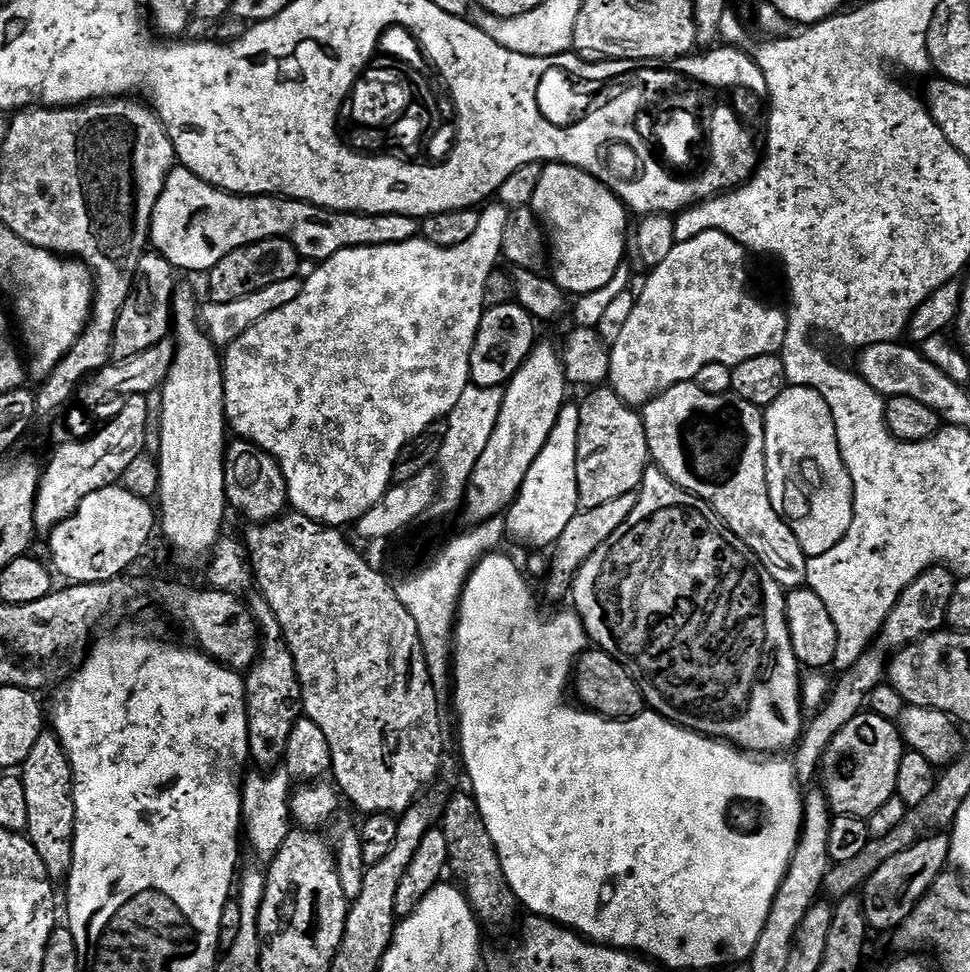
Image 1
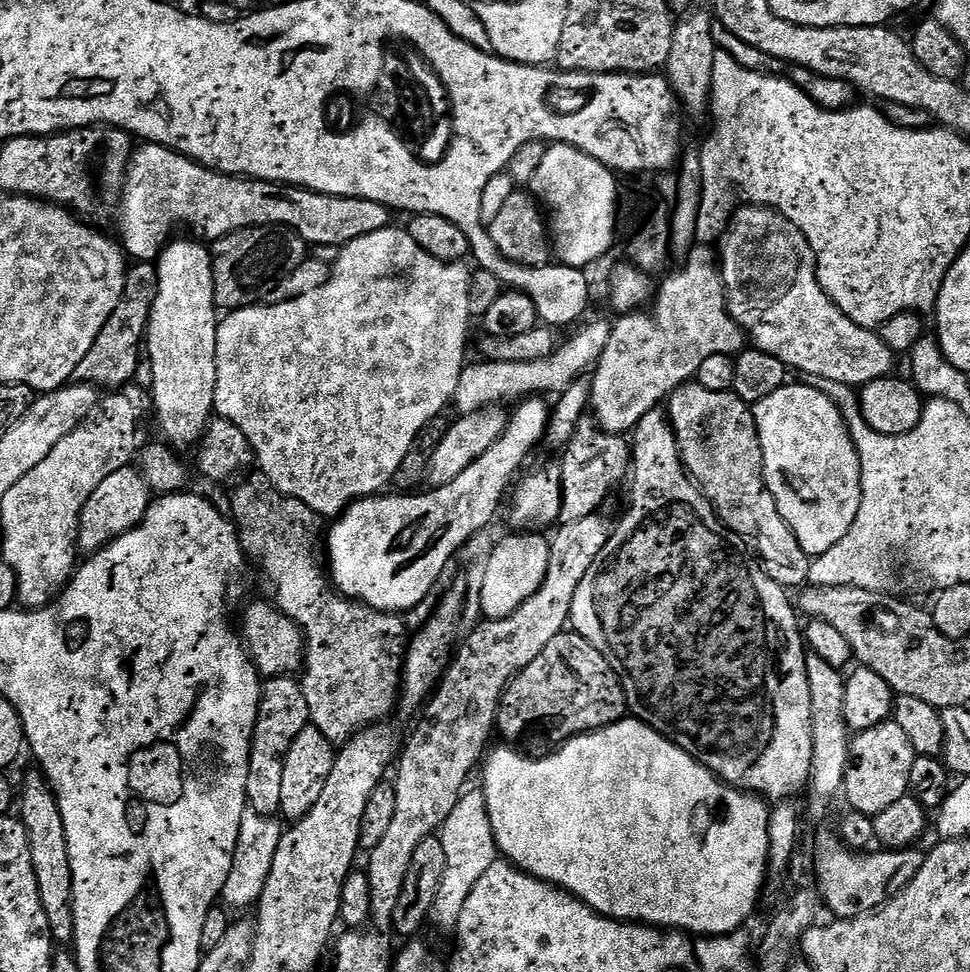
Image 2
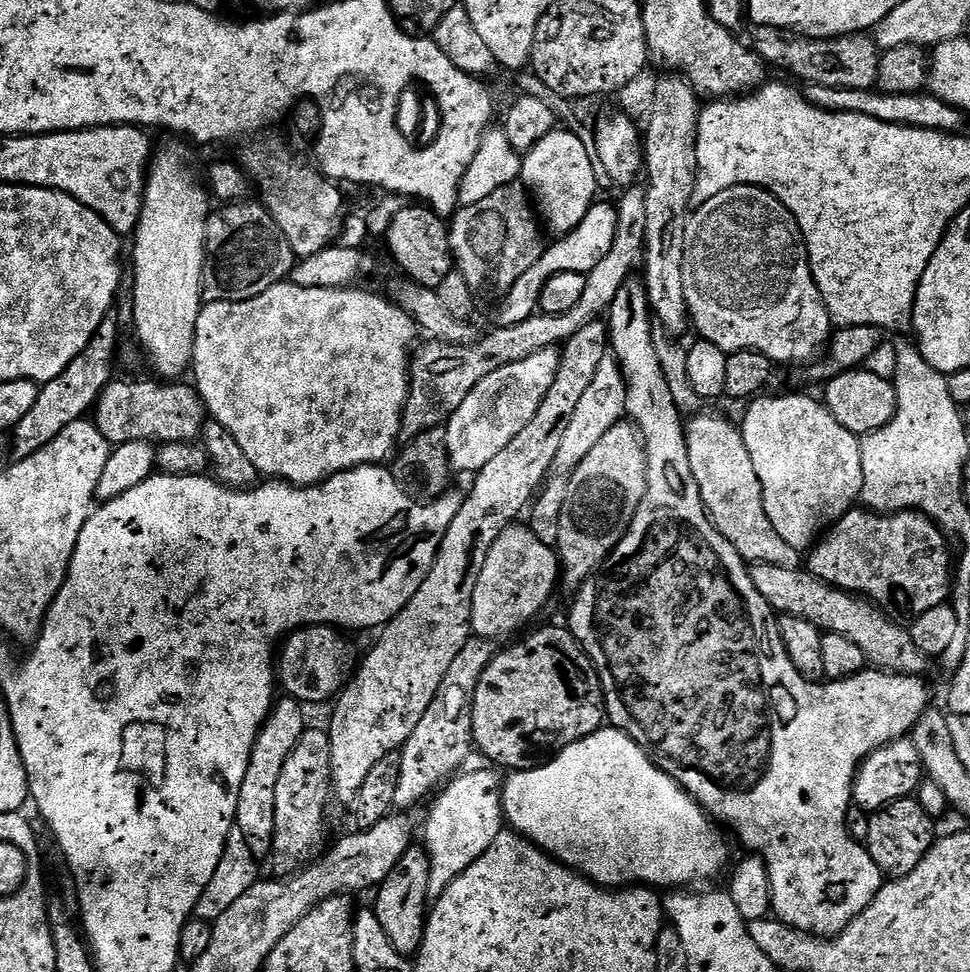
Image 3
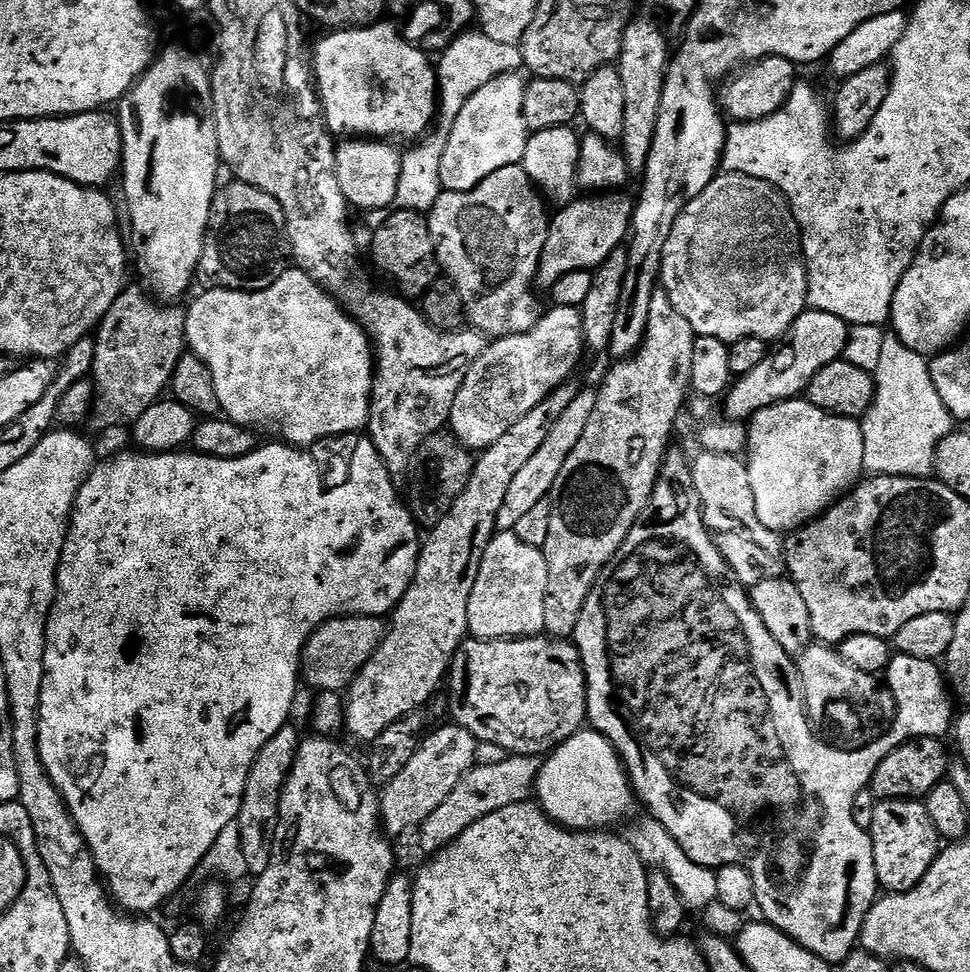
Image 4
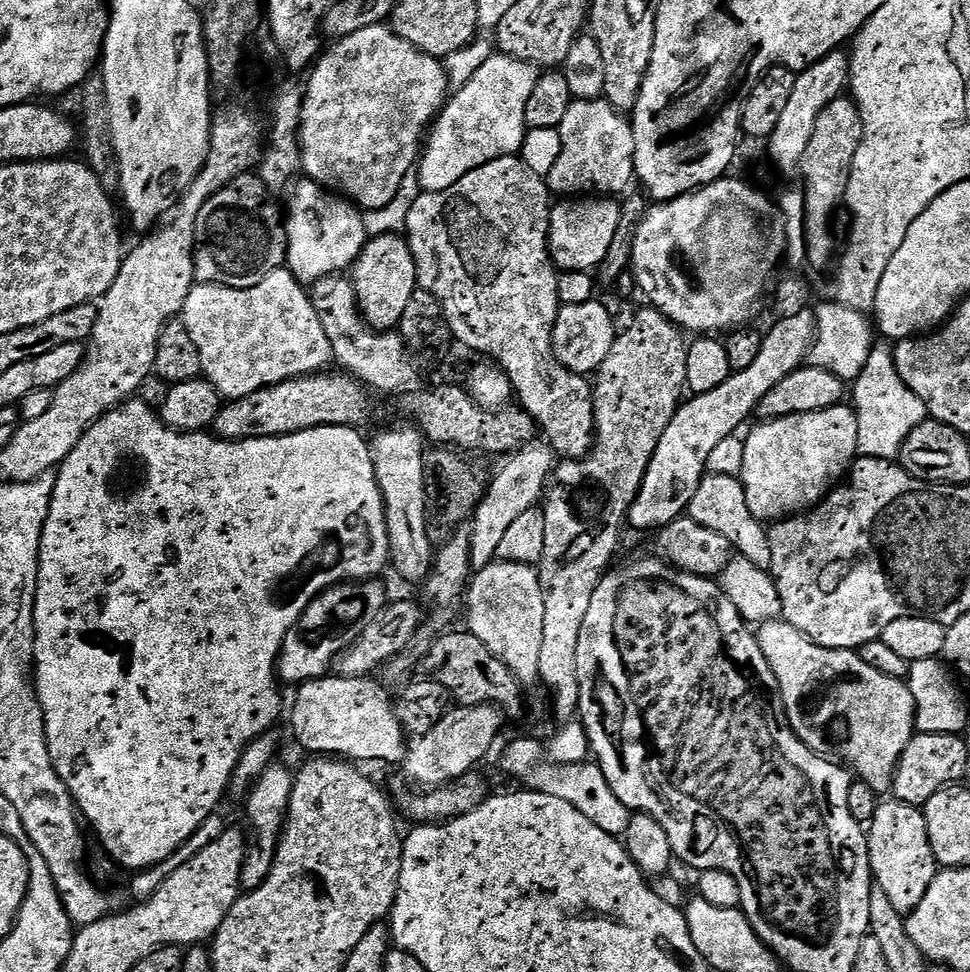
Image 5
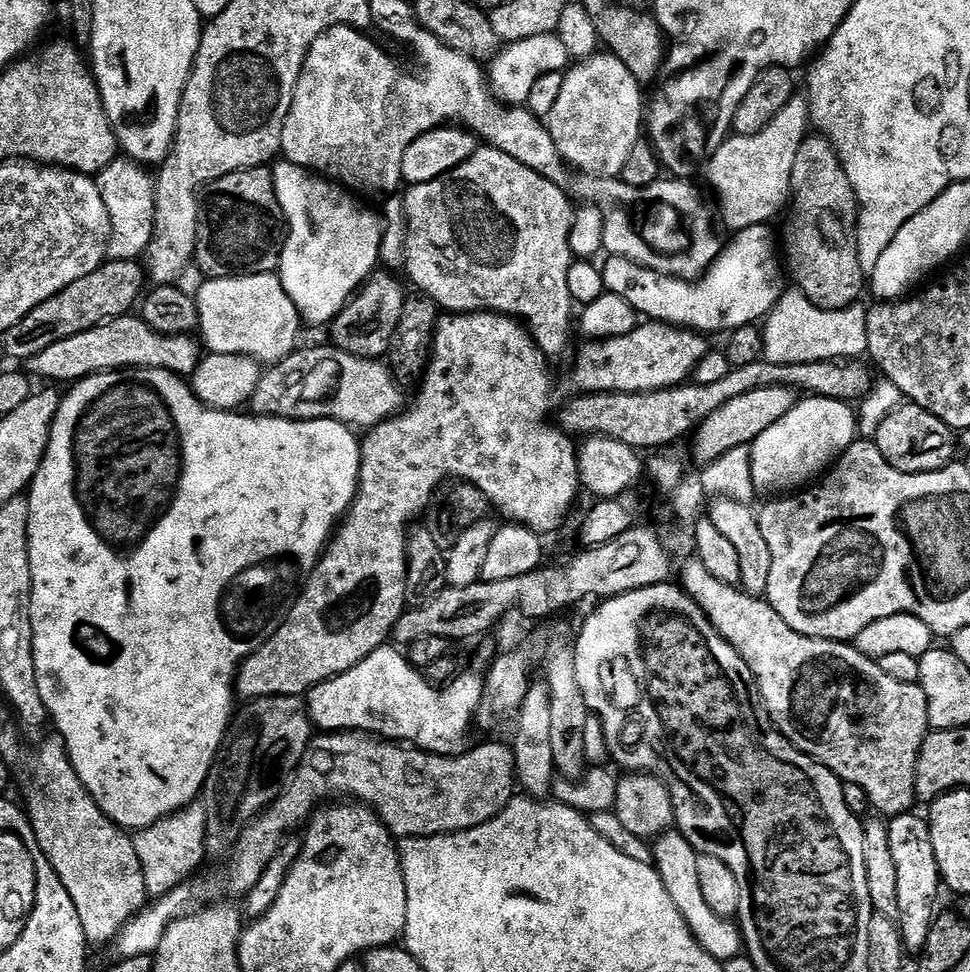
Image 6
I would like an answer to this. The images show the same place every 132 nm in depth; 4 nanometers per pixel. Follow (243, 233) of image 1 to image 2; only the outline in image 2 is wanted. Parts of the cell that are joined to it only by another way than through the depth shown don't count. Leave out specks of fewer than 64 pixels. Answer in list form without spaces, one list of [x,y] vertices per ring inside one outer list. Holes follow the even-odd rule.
[[[147,142],[141,143],[139,147],[132,153],[132,159],[129,160],[126,169],[126,175],[122,180],[122,195],[118,200],[118,216],[120,212],[120,237],[118,237],[119,243],[122,245],[123,251],[127,253],[129,257],[133,256],[133,261],[136,262],[152,262],[159,257],[160,253],[164,251],[166,245],[169,243],[170,237],[173,235],[172,227],[175,224],[188,224],[188,228],[193,237],[199,238],[204,242],[211,242],[214,240],[220,240],[226,234],[231,232],[237,232],[243,228],[263,228],[265,226],[277,226],[281,224],[284,228],[293,228],[302,239],[308,244],[321,244],[324,248],[333,248],[333,250],[339,249],[345,244],[354,242],[358,238],[362,238],[366,234],[374,234],[378,230],[389,227],[393,222],[393,213],[385,206],[385,204],[379,204],[378,202],[370,202],[369,200],[363,200],[362,198],[346,198],[345,196],[323,196],[317,192],[307,192],[305,188],[289,188],[283,184],[271,184],[265,180],[250,180],[243,176],[225,176],[222,172],[213,172],[210,168],[204,168],[201,164],[197,164],[194,160],[189,160],[188,157],[180,155],[179,152],[175,152],[173,148],[164,148],[160,144],[149,144]]]

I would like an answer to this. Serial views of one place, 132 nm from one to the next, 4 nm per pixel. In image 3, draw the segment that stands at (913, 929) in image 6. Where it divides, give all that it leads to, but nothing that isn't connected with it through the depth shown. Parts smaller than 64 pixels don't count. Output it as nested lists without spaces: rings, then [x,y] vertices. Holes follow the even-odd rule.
[[[909,798],[895,800],[881,808],[879,812],[871,813],[869,820],[869,838],[866,847],[870,858],[880,867],[880,871],[888,878],[899,878],[910,874],[926,858],[934,841],[937,839],[936,825],[933,817],[922,810],[919,799]]]

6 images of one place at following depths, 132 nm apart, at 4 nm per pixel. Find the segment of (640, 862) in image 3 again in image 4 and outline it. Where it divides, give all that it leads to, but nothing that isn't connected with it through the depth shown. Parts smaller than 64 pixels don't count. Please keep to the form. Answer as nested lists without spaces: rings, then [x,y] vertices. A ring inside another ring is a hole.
[[[595,730],[577,732],[543,761],[534,796],[552,823],[578,832],[607,829],[607,824],[618,823],[634,805],[632,786],[619,753],[603,732]]]

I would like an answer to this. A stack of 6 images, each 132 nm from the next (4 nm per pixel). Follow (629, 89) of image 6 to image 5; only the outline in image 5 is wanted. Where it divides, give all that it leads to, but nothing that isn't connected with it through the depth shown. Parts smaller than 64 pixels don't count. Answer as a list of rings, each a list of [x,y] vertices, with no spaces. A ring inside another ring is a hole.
[[[603,98],[599,100],[573,99],[570,110],[566,110],[566,118],[562,118],[559,129],[562,138],[562,154],[558,154],[558,162],[554,162],[554,170],[550,170],[550,174],[546,177],[549,193],[560,198],[584,198],[589,194],[595,194],[597,197],[611,197],[613,194],[618,194],[616,192],[623,193],[629,187],[627,184],[633,183],[636,174],[634,130],[625,113],[617,112]]]

